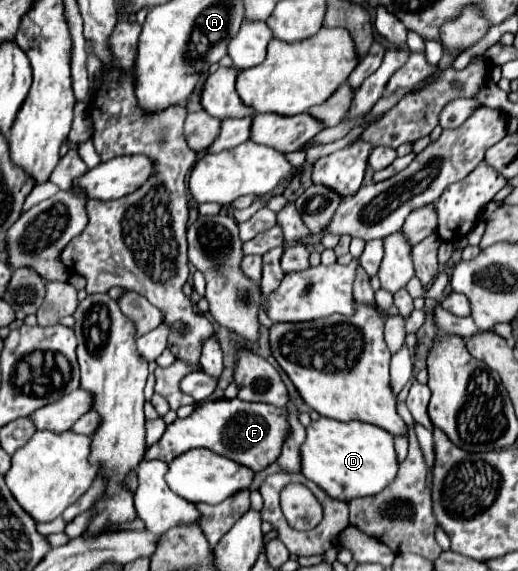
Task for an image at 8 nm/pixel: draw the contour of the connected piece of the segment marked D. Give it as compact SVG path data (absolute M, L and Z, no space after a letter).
M323 416L307 426L307 440L301 444L299 472L333 500L347 502L361 496L373 496L393 482L397 468L393 436L383 428L359 420L339 422Z

